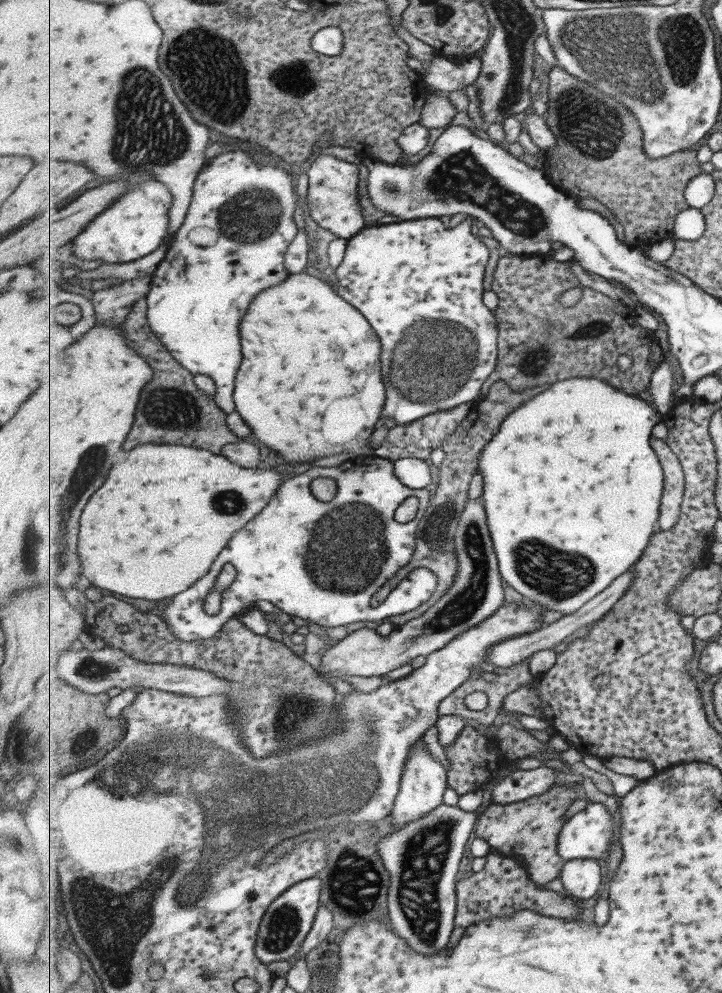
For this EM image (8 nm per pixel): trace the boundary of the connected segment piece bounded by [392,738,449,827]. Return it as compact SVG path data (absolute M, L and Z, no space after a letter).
M422 738L409 754L406 760L406 770L403 773L402 790L398 794L397 801L392 813L392 822L396 827L405 826L414 820L423 818L428 812L432 812L443 804L443 796L449 787L448 770L443 768L443 764L435 761L431 756L431 752L427 750L427 746Z

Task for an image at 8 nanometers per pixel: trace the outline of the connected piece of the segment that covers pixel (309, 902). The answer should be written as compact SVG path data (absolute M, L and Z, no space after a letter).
M318 876L298 882L277 897L270 908L267 909L259 929L258 941L255 947L256 954L265 964L271 964L271 962L277 962L278 960L287 960L293 954L302 952L302 944L306 941L321 907L319 906L321 886L323 886L321 882L322 880Z

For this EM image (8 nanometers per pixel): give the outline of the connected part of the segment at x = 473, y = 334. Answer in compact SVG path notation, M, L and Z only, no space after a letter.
M466 216L453 228L445 228L445 224L439 218L419 218L417 220L399 221L395 223L387 223L386 225L377 224L371 227L365 227L361 233L357 234L353 239L348 240L346 245L346 253L344 261L338 266L336 277L338 278L339 296L345 301L353 304L355 308L366 317L377 331L379 338L383 338L382 342L382 366L384 379L391 380L391 390L387 390L386 410L384 415L395 420L397 425L406 425L410 422L418 421L421 417L438 413L439 411L454 409L456 406L480 400L485 391L487 380L497 370L499 349L499 327L498 318L485 304L483 304L483 292L485 292L485 270L487 270L487 262L489 262L489 248L481 242L479 236L473 234L471 230L472 216Z

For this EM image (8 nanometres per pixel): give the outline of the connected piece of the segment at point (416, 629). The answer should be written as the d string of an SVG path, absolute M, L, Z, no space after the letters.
M480 498L469 499L465 511L461 515L458 531L456 532L455 550L458 554L459 562L462 564L459 565L455 582L451 585L451 588L425 614L398 626L387 636L381 636L377 632L377 628L362 628L333 643L321 656L321 672L323 672L321 676L324 676L324 679L326 679L326 676L327 678L339 678L339 676L378 676L382 678L385 674L410 664L418 656L428 657L433 652L437 652L446 644L454 641L457 636L466 633L467 630L473 628L476 624L495 614L506 600L506 588L500 573L494 542L489 532L487 511L485 511L482 500Z

